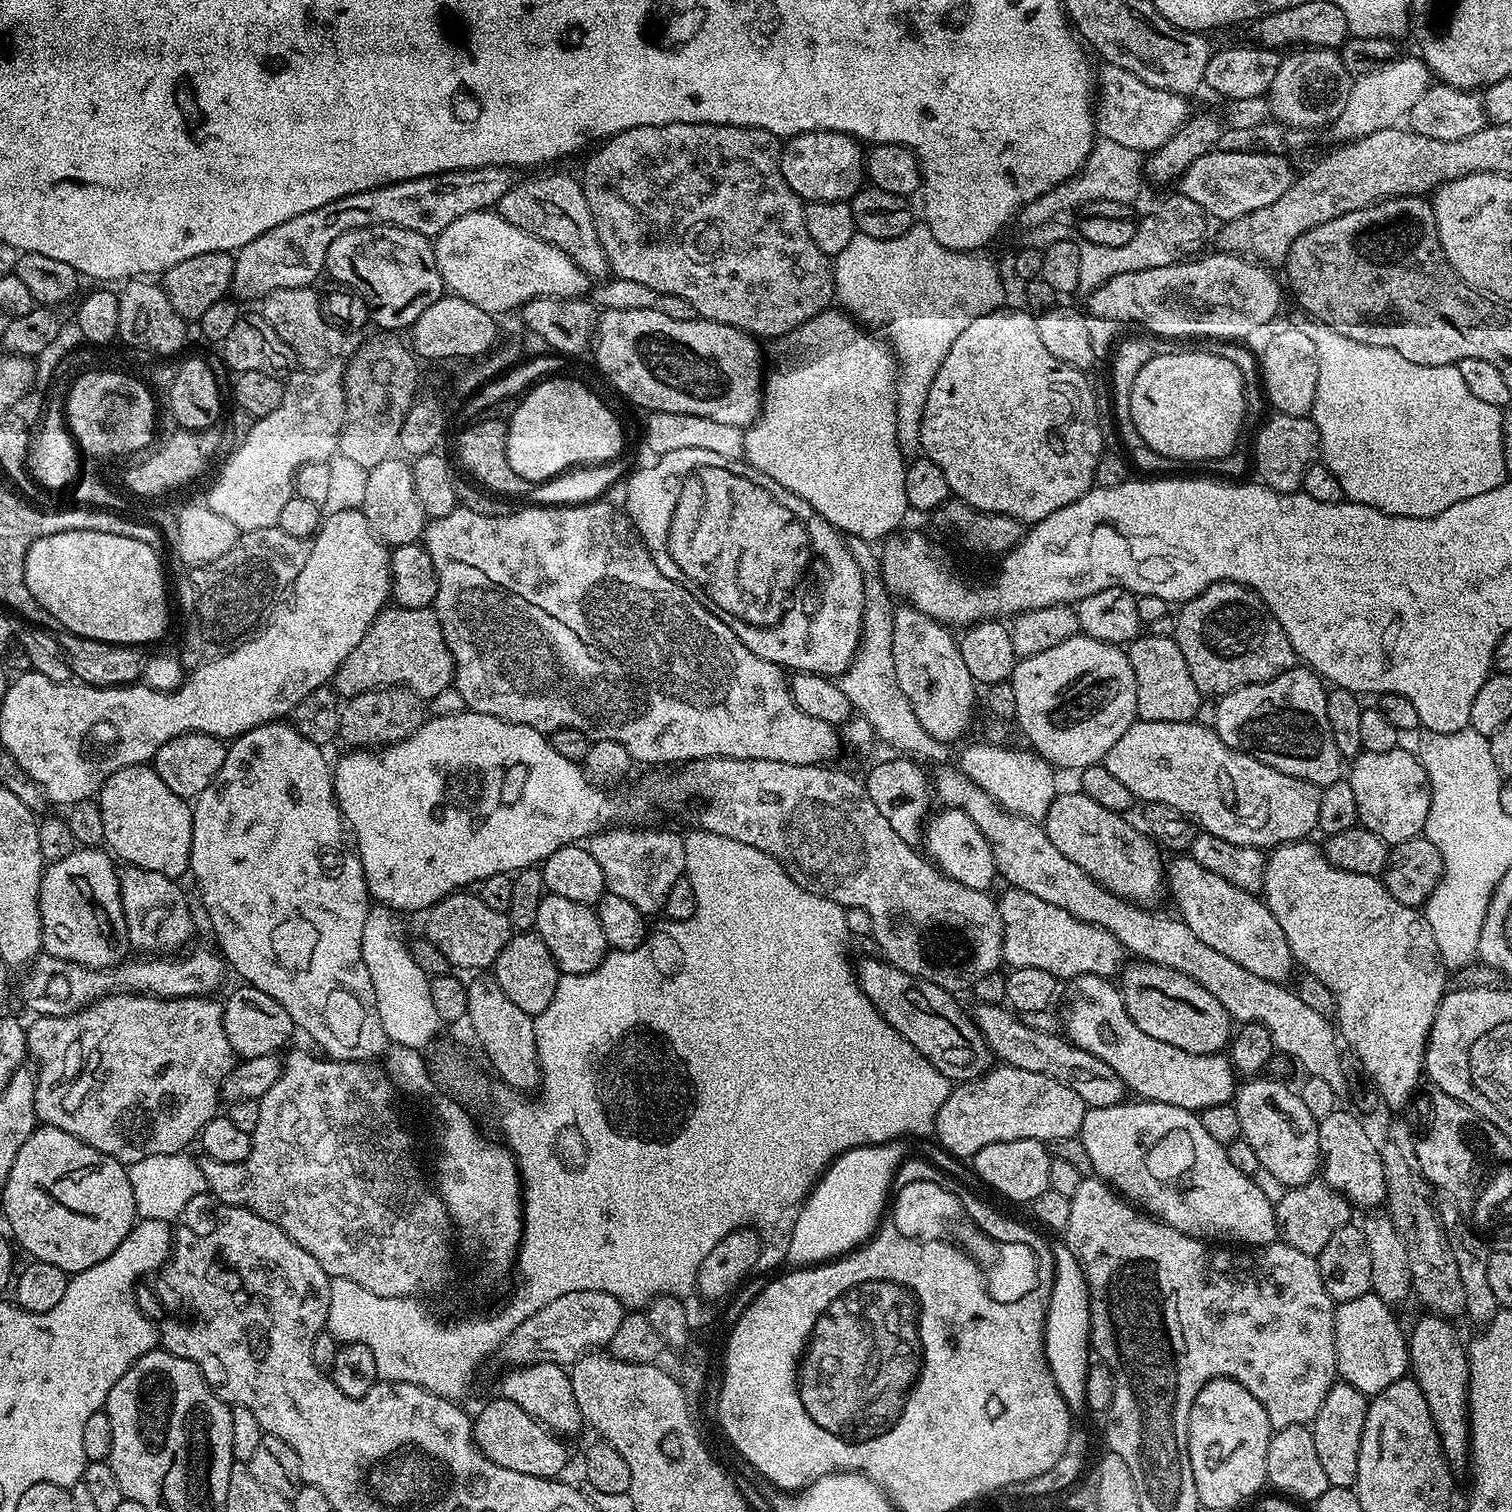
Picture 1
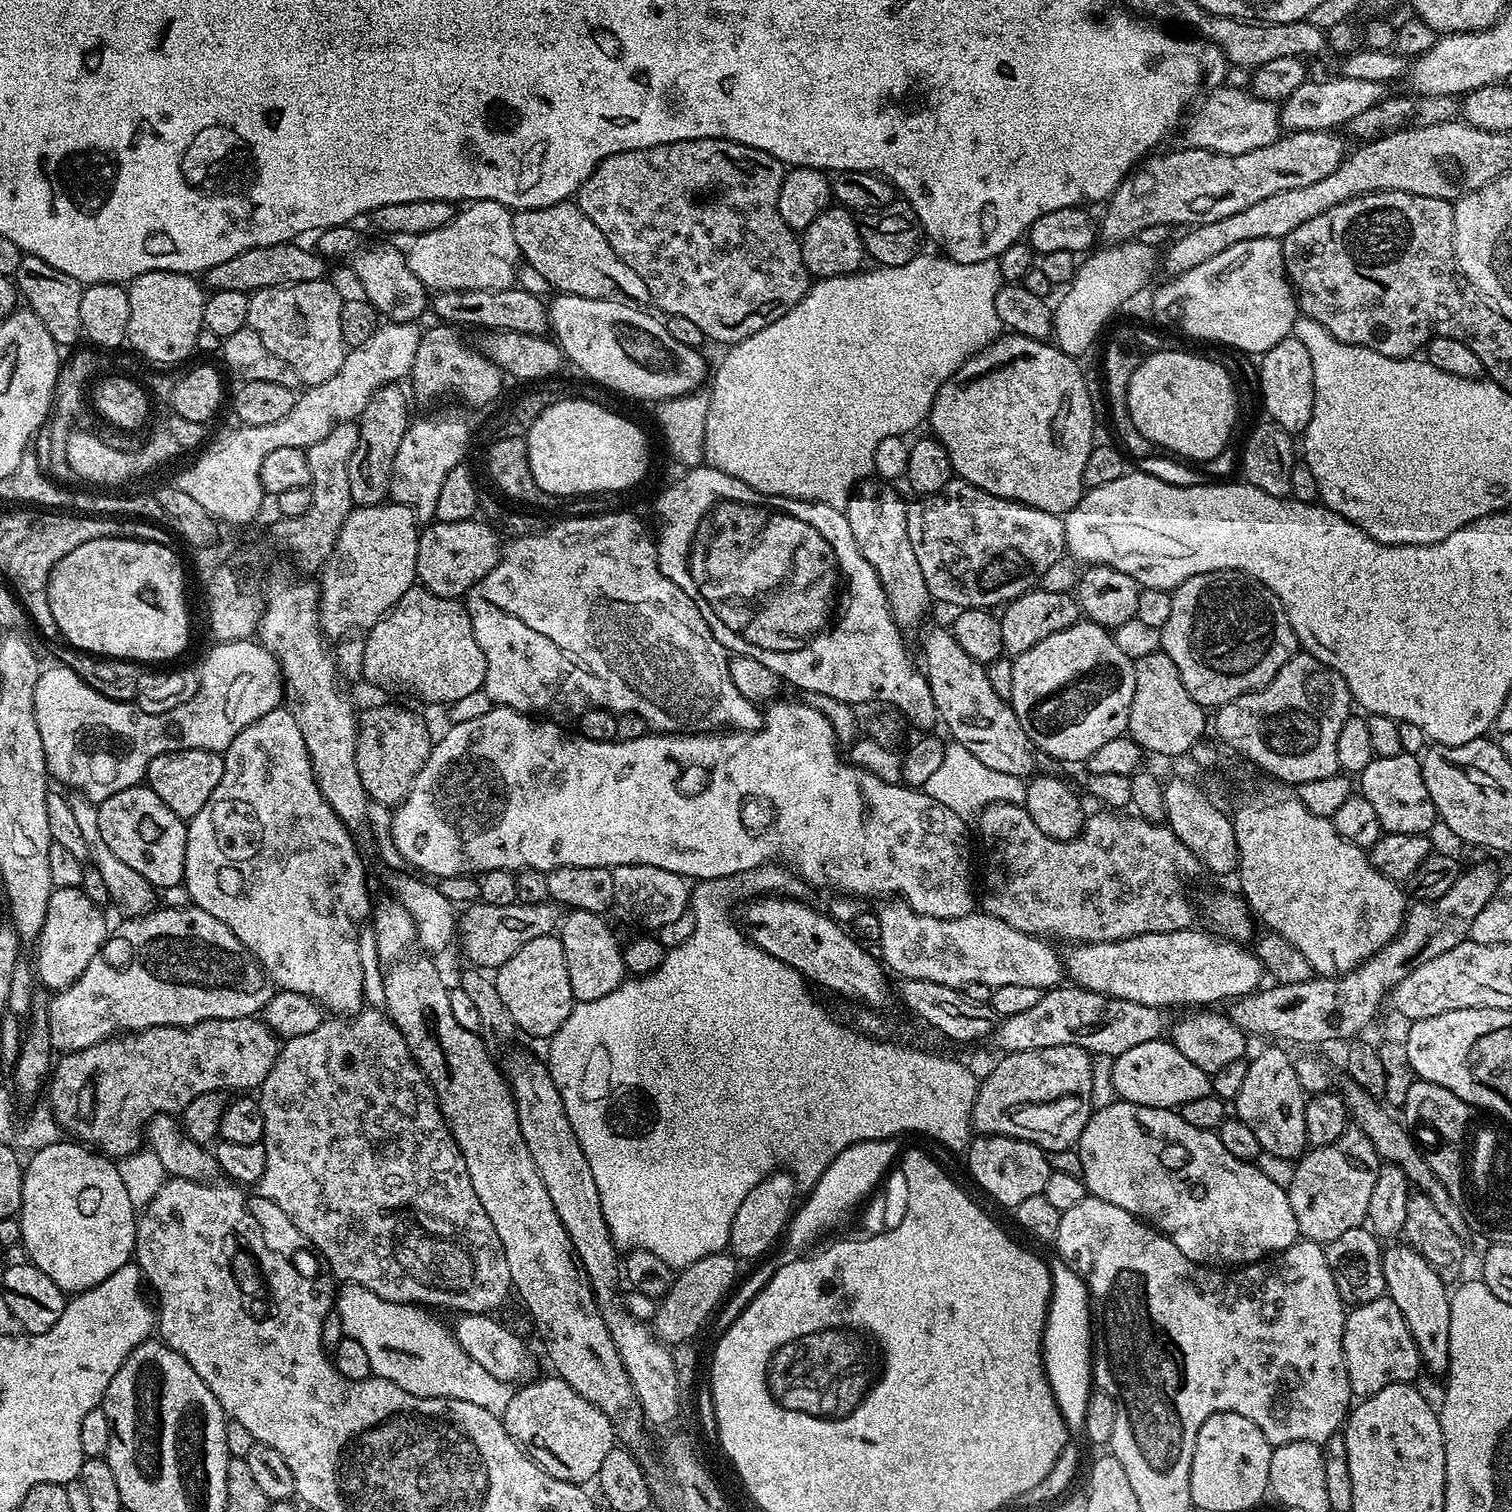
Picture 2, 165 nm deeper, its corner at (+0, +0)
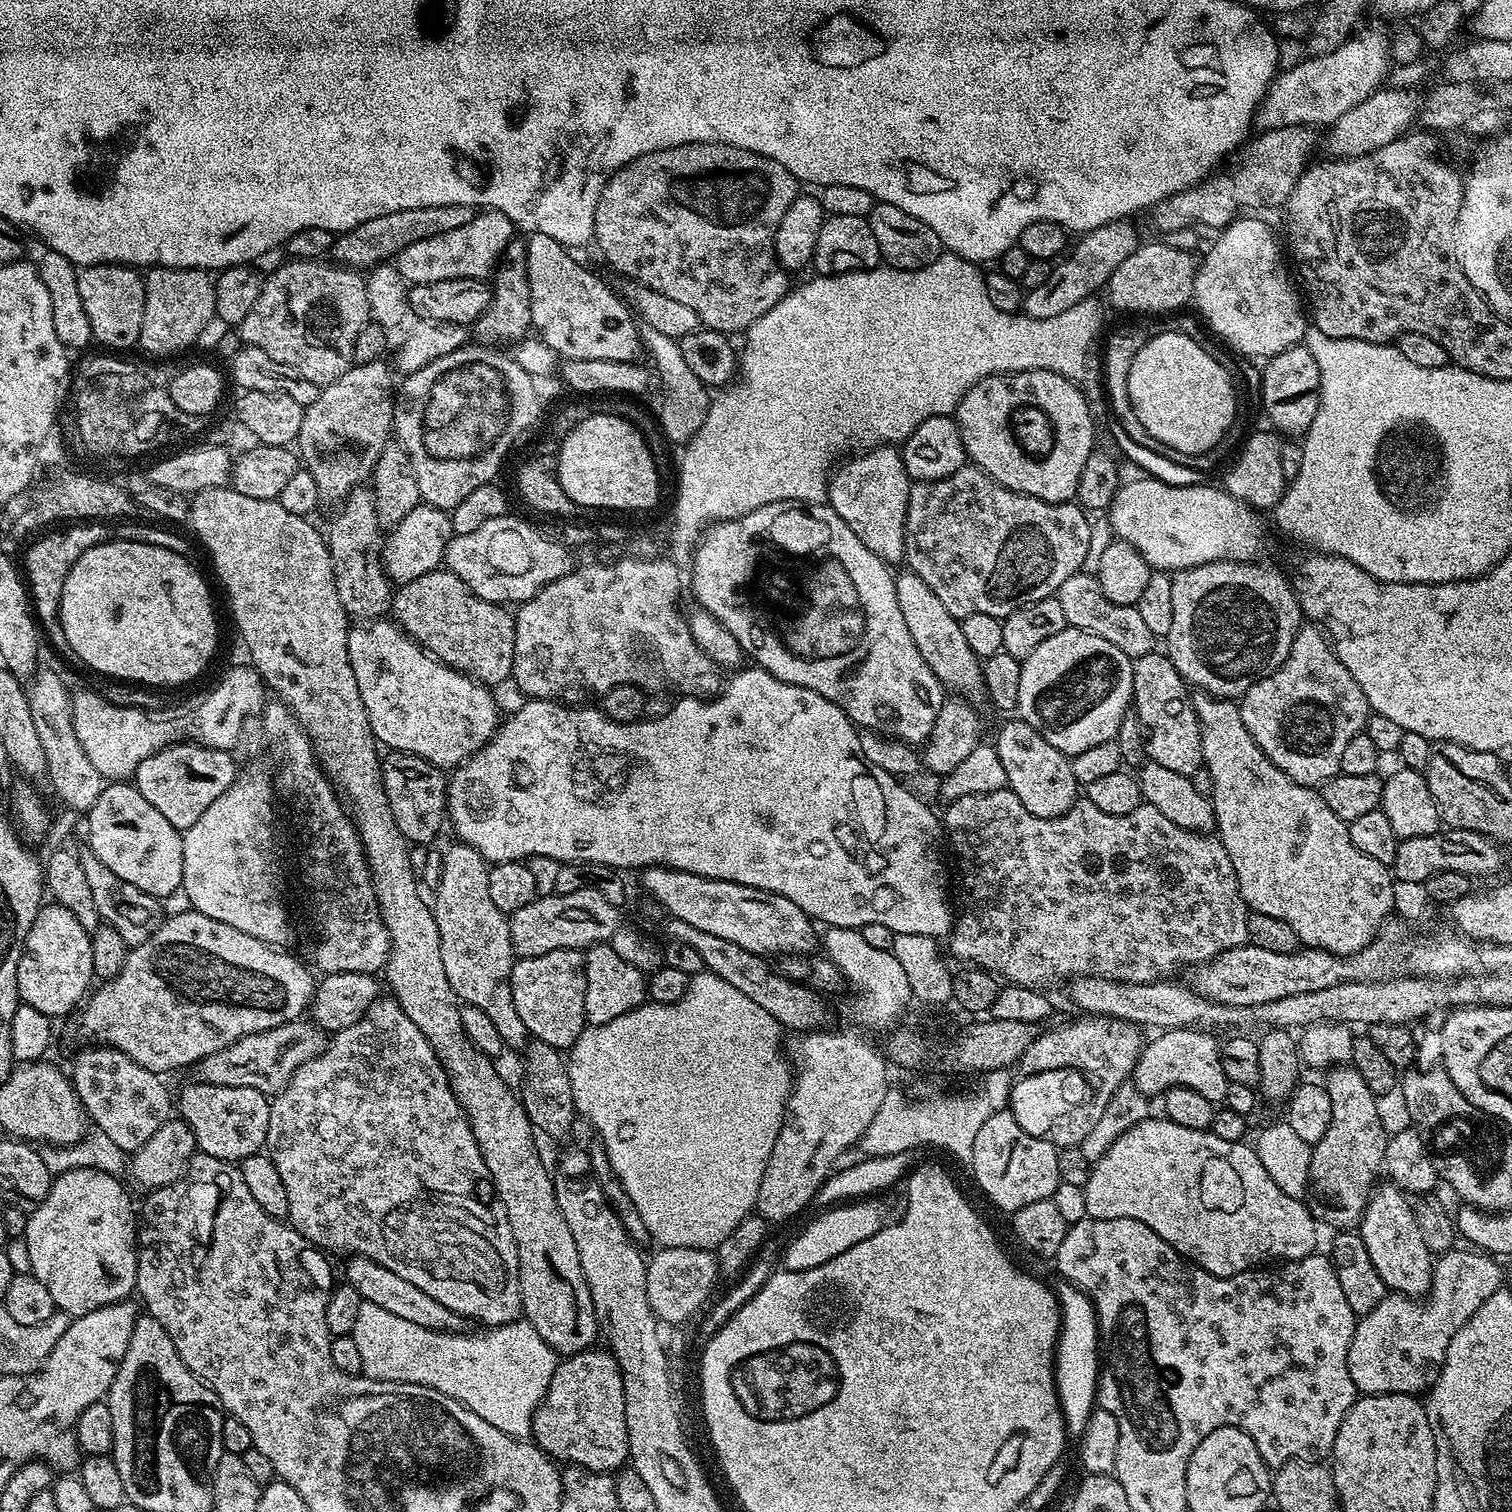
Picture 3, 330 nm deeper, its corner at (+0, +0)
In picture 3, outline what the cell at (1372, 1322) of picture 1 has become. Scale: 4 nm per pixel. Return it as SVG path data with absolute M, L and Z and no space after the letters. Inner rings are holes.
M1453 1250L1443 1253L1435 1261L1432 1269L1432 1286L1428 1290L1427 1296L1416 1299L1410 1296L1402 1296L1399 1294L1386 1294L1382 1298L1382 1302L1378 1302L1378 1306L1374 1306L1374 1310L1370 1310L1370 1314L1359 1317L1354 1330L1354 1338L1350 1342L1350 1350L1348 1351L1348 1369L1350 1370L1350 1378L1354 1382L1357 1393L1360 1394L1379 1394L1381 1392L1407 1392L1409 1394L1420 1394L1425 1390L1431 1389L1436 1380L1440 1376L1442 1366L1446 1362L1446 1350L1450 1346L1450 1342L1454 1338L1454 1334L1458 1334L1458 1330L1467 1322L1470 1317L1478 1310L1478 1306L1482 1302L1486 1302L1486 1298L1490 1298L1495 1292L1501 1291L1502 1284L1500 1279L1503 1278L1504 1272L1495 1264L1491 1255L1485 1254L1480 1250L1468 1250L1472 1252L1460 1252L1461 1250Z

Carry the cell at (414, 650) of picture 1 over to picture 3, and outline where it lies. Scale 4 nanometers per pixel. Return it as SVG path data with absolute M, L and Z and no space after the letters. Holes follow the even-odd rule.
M447 570L427 572L408 584L399 585L398 591L393 595L390 609L391 615L396 615L395 623L425 652L442 661L447 668L452 668L485 686L502 683L512 674L516 624L513 613L508 611L507 607L491 604L489 600L475 596L457 576Z

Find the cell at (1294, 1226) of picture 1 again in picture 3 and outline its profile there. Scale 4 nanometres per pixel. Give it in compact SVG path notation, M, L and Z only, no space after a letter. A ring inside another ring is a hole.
M1337 1066L1327 1073L1326 1087L1330 1094L1330 1130L1322 1134L1322 1138L1311 1149L1309 1158L1308 1183L1310 1192L1316 1196L1321 1196L1324 1200L1329 1200L1336 1208L1328 1208L1324 1216L1333 1224L1333 1229L1348 1230L1359 1225L1364 1209L1368 1206L1368 1201L1377 1183L1376 1175L1381 1175L1384 1162L1384 1151L1388 1145L1389 1133L1384 1132L1384 1120L1380 1117L1378 1097L1372 1093L1370 1086L1362 1079L1362 1074L1351 1066Z

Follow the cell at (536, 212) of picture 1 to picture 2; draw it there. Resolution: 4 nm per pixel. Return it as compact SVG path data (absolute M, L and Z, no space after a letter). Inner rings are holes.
M564 200L554 206L541 208L521 208L513 215L514 238L520 247L521 257L532 263L532 268L540 276L545 276L561 293L569 296L585 296L595 300L613 300L629 304L631 308L647 309L652 304L652 295L646 282L616 253L606 242L606 234L590 222L588 215L580 209L579 203Z

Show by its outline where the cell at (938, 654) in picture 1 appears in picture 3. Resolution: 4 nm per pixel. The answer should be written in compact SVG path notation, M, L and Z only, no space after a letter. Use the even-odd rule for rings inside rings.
M877 446L856 455L831 473L827 503L879 560L889 566L903 565L906 510L912 489L904 472L903 455L892 446Z

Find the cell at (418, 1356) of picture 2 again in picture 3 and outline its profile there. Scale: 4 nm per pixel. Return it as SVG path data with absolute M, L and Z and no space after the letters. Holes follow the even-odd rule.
M361 1303L358 1322L351 1336L354 1342L358 1342L358 1351L362 1353L363 1375L373 1380L394 1380L397 1384L421 1384L433 1388L454 1398L478 1414L478 1418L486 1418L490 1426L498 1426L498 1430L517 1438L531 1437L532 1416L550 1386L550 1378L558 1363L557 1353L541 1338L538 1330L534 1330L534 1326L523 1318L485 1332L488 1332L485 1336L468 1336L426 1330L422 1326L414 1326L414 1322L406 1322L406 1318L398 1318L382 1310L382 1306Z

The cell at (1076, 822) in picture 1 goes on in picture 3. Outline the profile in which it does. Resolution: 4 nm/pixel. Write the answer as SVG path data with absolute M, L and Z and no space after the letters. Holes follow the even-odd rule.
M1019 718L1005 720L1008 721L1001 726L1000 733L997 734L996 740L994 739L994 747L998 758L1002 758L1002 770L1006 770L1007 787L1016 795L1018 802L1022 802L1022 806L1026 806L1026 810L1030 810L1030 814L1034 814L1038 818L1063 816L1065 812L1071 810L1072 805L1078 799L1078 793L1076 793L1078 785L1074 778L1071 759L1054 746L1050 746L1050 742L1046 742L1046 738L1042 738L1038 734L1038 730L1034 730L1034 726L1030 726L1024 720Z

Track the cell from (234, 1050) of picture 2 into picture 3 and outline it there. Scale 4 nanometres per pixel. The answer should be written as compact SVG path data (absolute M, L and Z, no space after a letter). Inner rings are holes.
M304 1018L288 1020L282 1026L274 1026L265 1032L255 1032L249 1036L238 1038L238 1042L210 1054L206 1059L201 1060L198 1065L199 1079L205 1084L253 1088L265 1094L275 1094L287 1086L288 1079L296 1073L298 1066L302 1066L307 1060L314 1058L324 1047L326 1047L325 1033L317 1028L315 1024Z

